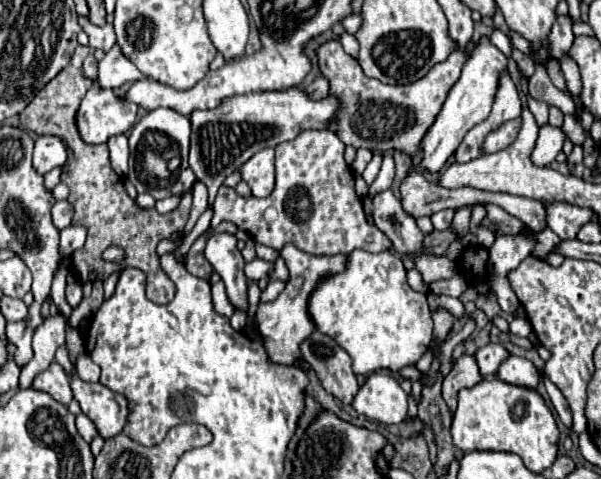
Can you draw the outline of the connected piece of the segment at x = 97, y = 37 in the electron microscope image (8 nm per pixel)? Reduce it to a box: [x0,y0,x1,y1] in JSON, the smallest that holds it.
[80,18,116,51]

